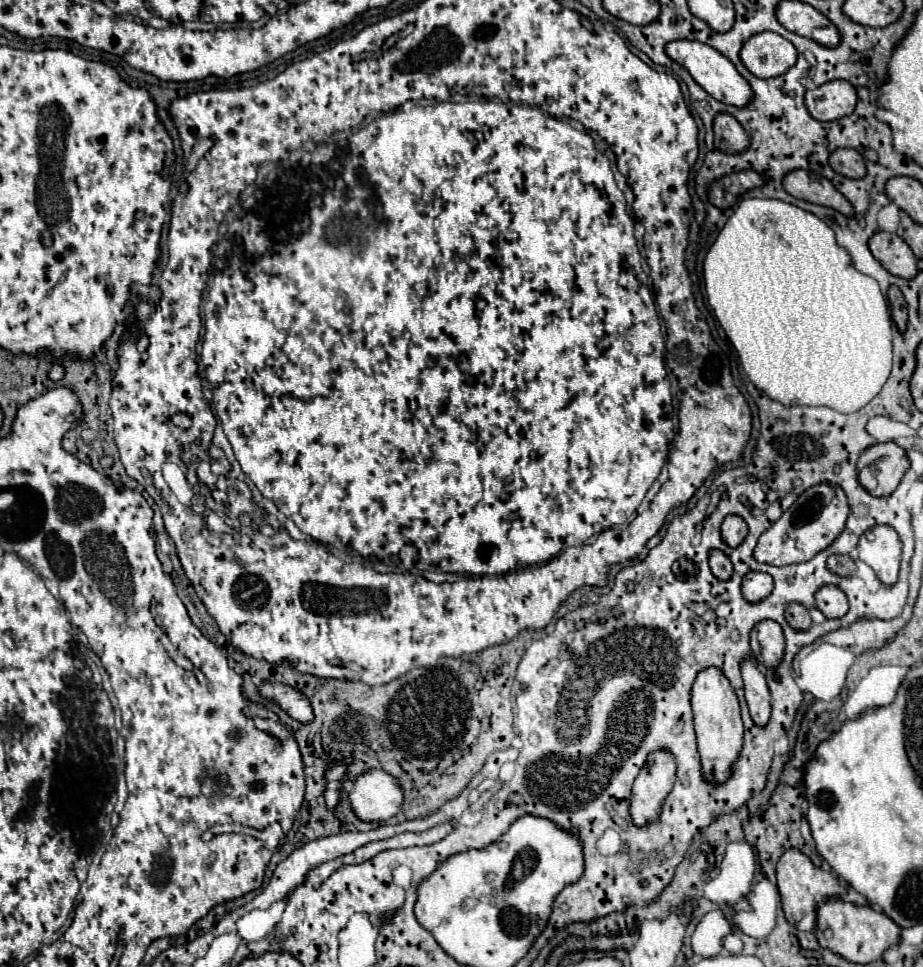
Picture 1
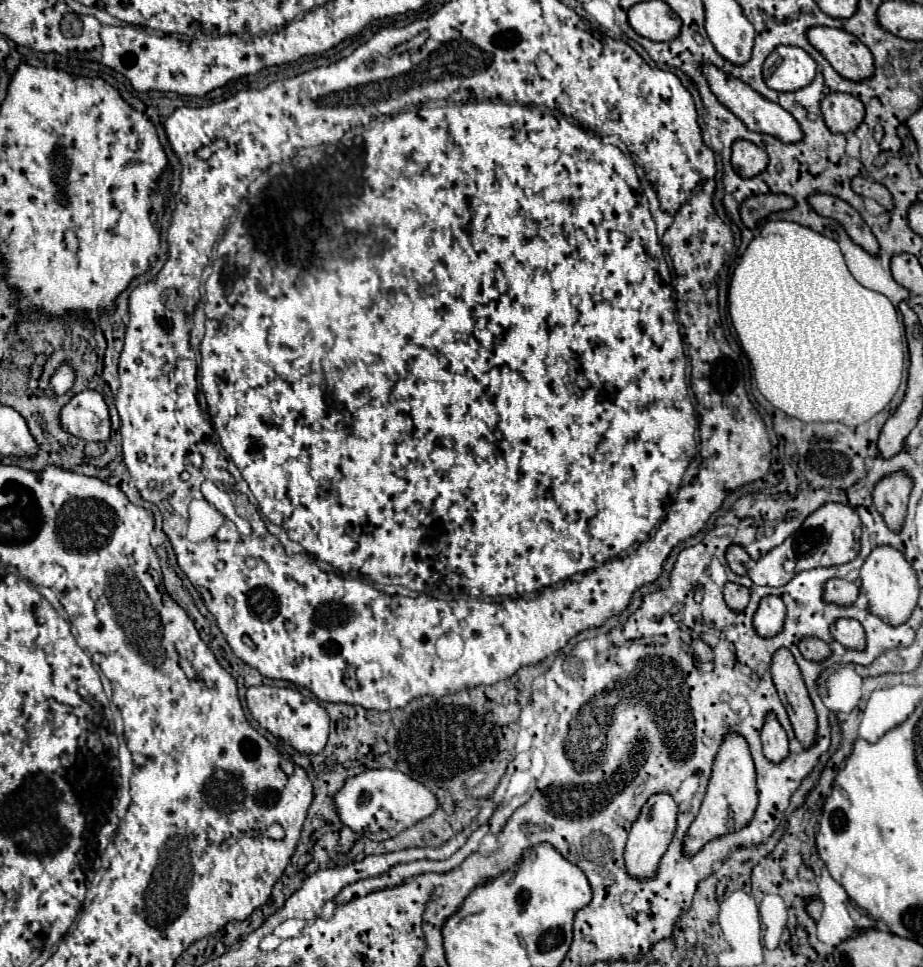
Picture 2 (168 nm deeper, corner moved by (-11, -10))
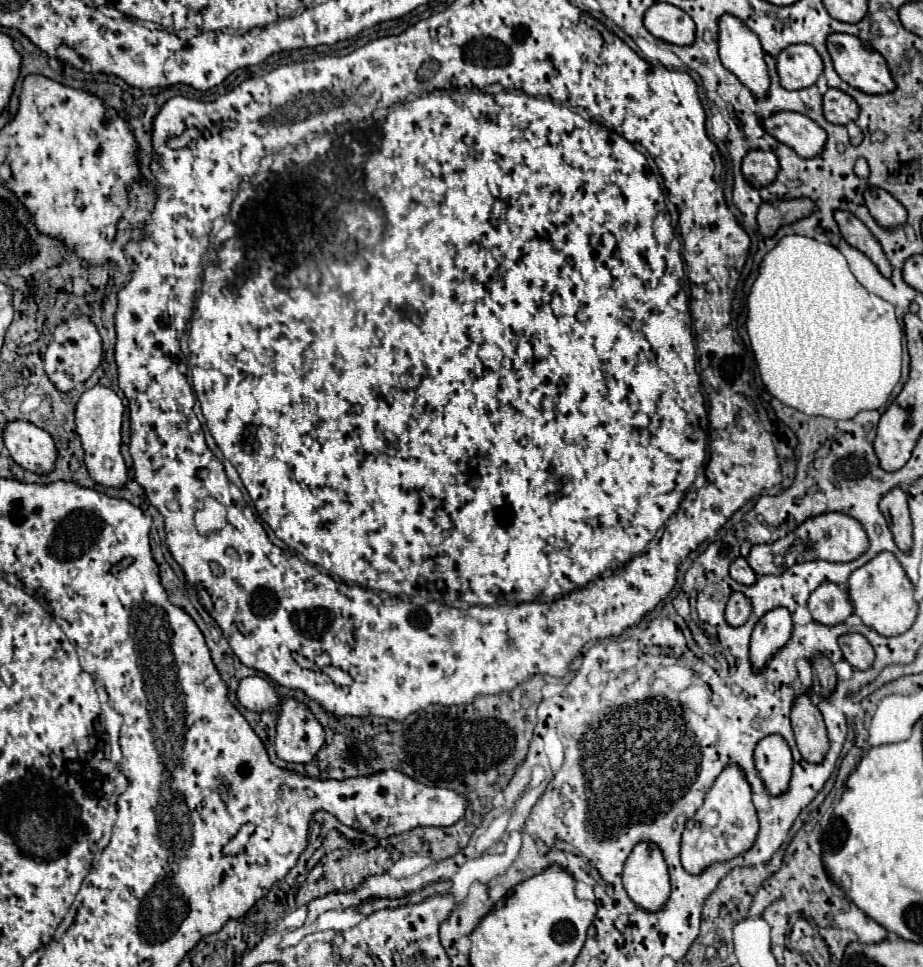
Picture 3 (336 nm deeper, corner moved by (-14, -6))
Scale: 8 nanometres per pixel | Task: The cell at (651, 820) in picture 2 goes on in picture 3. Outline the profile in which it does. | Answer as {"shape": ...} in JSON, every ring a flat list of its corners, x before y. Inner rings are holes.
{"shape":[[651,843,635,845,633,853,625,863,623,885,629,899,637,907,649,913,655,913,661,907,665,907,671,895,671,885,667,863,655,845]]}

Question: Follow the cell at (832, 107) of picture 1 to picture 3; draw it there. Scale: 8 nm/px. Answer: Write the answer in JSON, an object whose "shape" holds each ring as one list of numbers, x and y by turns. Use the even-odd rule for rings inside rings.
{"shape":[[827,89,823,95,823,115,835,125,847,125,857,119,859,105,841,89]]}

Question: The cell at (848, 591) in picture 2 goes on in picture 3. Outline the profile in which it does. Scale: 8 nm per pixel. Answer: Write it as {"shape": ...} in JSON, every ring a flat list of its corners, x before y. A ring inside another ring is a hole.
{"shape":[[835,583,819,585,811,593,807,601,807,609,811,611,811,617,815,623,821,623,827,627,845,623,845,619,853,613,847,591,841,591]]}

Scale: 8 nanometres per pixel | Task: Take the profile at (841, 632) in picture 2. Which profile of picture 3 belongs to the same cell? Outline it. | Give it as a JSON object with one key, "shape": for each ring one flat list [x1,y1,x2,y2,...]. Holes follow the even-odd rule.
{"shape":[[857,633,843,635,839,639,839,647,843,651,843,659,847,663,851,663,853,669,865,671,865,669,871,667,873,659,875,659,875,651,863,635,857,635]]}

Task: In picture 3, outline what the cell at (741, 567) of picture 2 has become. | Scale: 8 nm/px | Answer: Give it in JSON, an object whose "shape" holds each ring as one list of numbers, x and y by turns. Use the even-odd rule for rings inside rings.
{"shape":[[739,557,731,563,731,577,741,585,753,585,757,581,755,571,751,571,749,563,743,557]]}

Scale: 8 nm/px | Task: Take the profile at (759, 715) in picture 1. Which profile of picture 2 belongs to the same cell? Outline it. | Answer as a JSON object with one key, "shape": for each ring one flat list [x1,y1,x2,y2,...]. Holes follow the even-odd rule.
{"shape":[[768,713,766,721,764,721,760,737,762,737,764,755,770,761,782,761,784,757,788,757,788,737,786,737,786,731,780,727,778,719,772,713]]}

